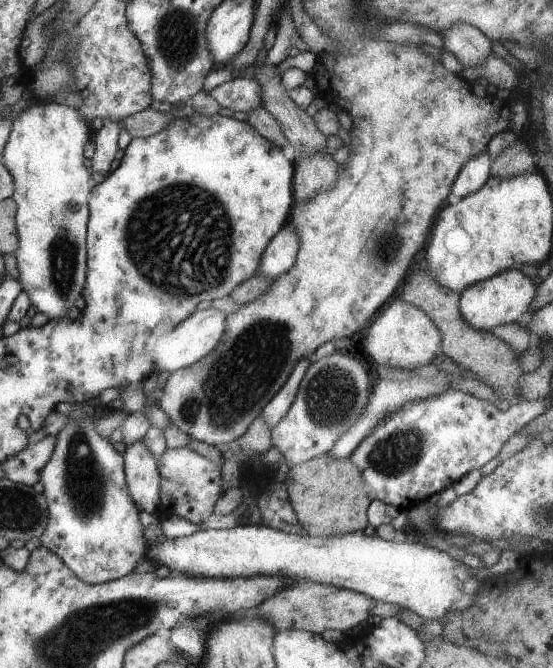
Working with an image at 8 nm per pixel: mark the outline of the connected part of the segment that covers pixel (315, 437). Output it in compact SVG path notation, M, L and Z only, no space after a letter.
M338 352L310 364L310 370L306 370L306 374L300 382L294 403L290 406L286 416L271 430L273 446L280 451L290 467L324 455L340 438L340 434L350 430L351 424L362 416L366 402L370 398L371 387L376 379L373 373L368 373L368 370L360 362L352 360L344 354L338 354Z

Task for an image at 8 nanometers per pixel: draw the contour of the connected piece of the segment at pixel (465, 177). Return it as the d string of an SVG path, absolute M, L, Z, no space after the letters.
M484 150L480 156L472 158L470 162L466 162L466 166L462 166L458 178L452 184L452 190L449 193L451 202L480 190L490 177L492 164L492 158L487 150Z

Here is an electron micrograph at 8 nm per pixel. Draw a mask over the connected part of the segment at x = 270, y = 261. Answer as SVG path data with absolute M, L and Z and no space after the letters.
M288 221L262 252L256 276L274 279L284 275L294 267L296 254L298 254L298 234Z

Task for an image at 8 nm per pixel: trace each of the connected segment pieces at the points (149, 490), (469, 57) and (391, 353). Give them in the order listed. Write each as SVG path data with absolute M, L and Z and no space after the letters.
M142 440L127 446L123 458L125 480L130 500L134 502L134 506L138 506L140 512L159 515L161 479L157 459L150 454L150 450L144 446Z
M454 24L444 32L444 50L452 53L462 66L480 66L492 54L492 42L474 26Z
M399 299L392 300L374 316L372 324L368 326L364 348L375 366L388 366L392 370L406 372L432 364L433 359L441 353L441 333L422 310Z

